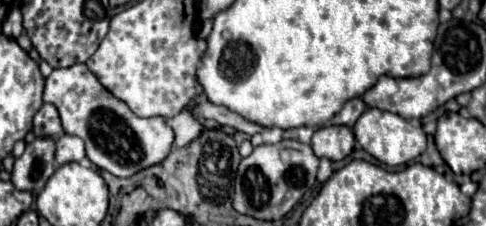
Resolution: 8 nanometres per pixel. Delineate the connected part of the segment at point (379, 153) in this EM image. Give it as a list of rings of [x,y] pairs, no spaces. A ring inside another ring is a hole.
[[[366,109],[362,113],[362,117],[356,121],[356,125],[352,127],[352,131],[354,131],[354,137],[360,143],[360,147],[388,167],[404,165],[404,163],[416,159],[426,149],[426,135],[422,133],[422,129],[416,121],[404,119],[396,113],[382,111],[382,109]]]

